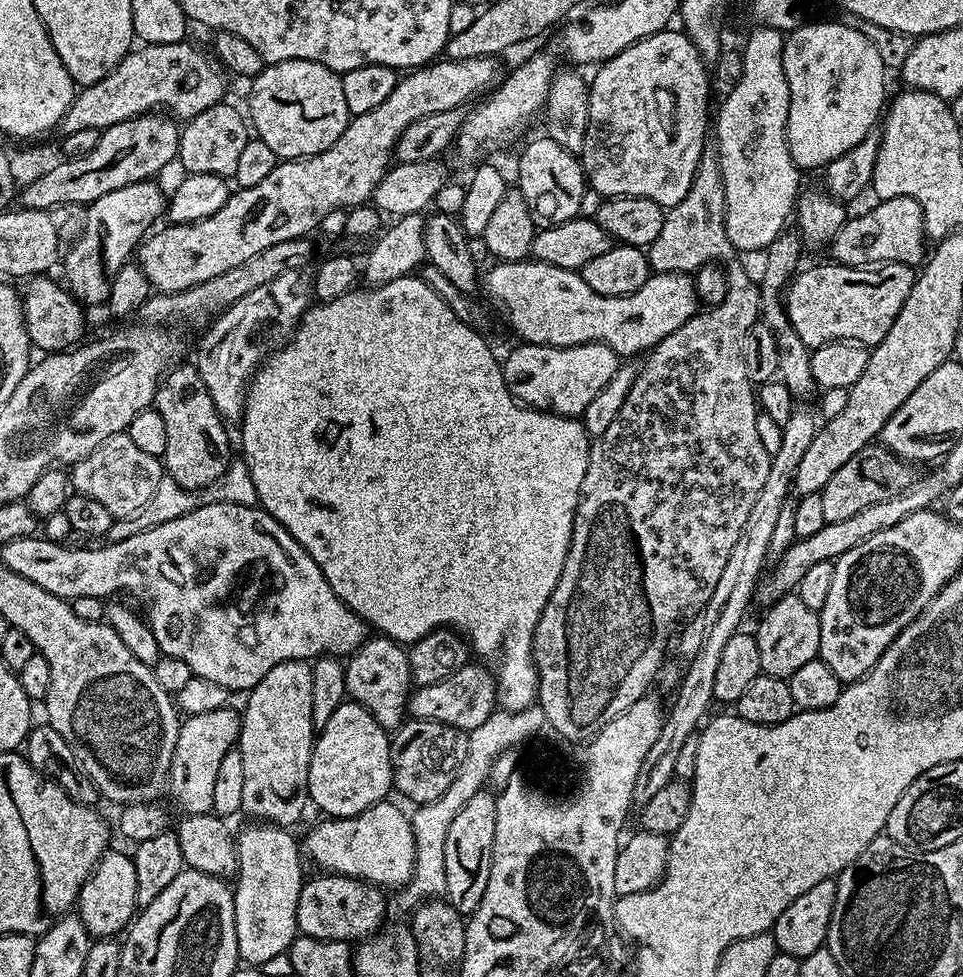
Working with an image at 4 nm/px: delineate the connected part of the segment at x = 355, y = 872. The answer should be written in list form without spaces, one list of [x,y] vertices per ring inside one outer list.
[[[381,802],[370,806],[357,816],[341,816],[339,818],[321,819],[321,824],[309,834],[306,842],[313,860],[332,874],[352,876],[356,880],[364,880],[367,884],[374,884],[381,890],[399,890],[412,881],[415,864],[415,842],[412,833],[412,822],[409,813],[403,812],[396,804]]]

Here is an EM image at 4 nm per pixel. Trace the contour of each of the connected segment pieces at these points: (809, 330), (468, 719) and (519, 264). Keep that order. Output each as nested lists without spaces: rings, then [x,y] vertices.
[[[827,263],[820,264],[817,268],[805,267],[797,272],[786,289],[788,321],[794,326],[798,338],[802,338],[804,347],[809,350],[820,348],[835,340],[856,340],[859,344],[869,346],[882,342],[882,338],[886,338],[886,330],[894,326],[894,318],[898,318],[898,310],[902,310],[917,273],[906,264],[847,268],[844,264]]]
[[[469,662],[440,683],[415,689],[409,695],[407,711],[413,719],[442,722],[468,734],[496,711],[498,701],[495,673],[489,667]]]
[[[529,258],[527,260],[510,260],[507,262],[493,263],[493,268],[488,273],[483,273],[482,276],[482,292],[492,299],[492,304],[498,311],[504,312],[504,316],[508,319],[508,324],[514,331],[520,335],[519,339],[526,344],[549,344],[555,348],[565,348],[566,346],[578,346],[579,344],[605,344],[610,346],[610,350],[614,350],[617,356],[621,358],[632,358],[635,352],[639,354],[647,353],[649,350],[656,347],[656,343],[662,338],[666,338],[670,334],[674,334],[674,330],[678,330],[684,325],[691,316],[697,315],[698,301],[696,298],[696,285],[691,275],[682,272],[657,272],[649,275],[646,281],[638,290],[634,290],[634,294],[629,296],[603,296],[598,294],[598,290],[590,290],[590,286],[586,286],[586,282],[580,277],[579,271],[563,268],[562,266],[550,266],[543,264],[541,260]]]

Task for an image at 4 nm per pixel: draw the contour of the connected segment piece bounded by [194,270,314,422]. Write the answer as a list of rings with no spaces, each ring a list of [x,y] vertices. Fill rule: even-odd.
[[[306,270],[280,274],[273,281],[243,295],[227,311],[218,314],[203,331],[205,334],[194,363],[223,419],[236,422],[243,417],[245,392],[255,371],[267,357],[266,346],[270,342],[281,343],[296,331],[314,296],[313,279]]]

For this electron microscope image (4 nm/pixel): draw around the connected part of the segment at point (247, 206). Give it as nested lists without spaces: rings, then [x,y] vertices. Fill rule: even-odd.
[[[479,56],[465,60],[444,58],[401,75],[394,86],[394,94],[390,94],[390,98],[386,98],[382,106],[370,110],[370,114],[351,117],[338,142],[334,142],[334,146],[330,146],[322,154],[305,156],[303,160],[285,160],[277,163],[267,178],[262,178],[262,182],[258,182],[258,186],[233,191],[226,206],[222,206],[222,210],[218,210],[218,214],[210,218],[202,218],[189,224],[168,224],[161,232],[153,231],[145,236],[138,245],[138,256],[140,254],[138,263],[143,268],[146,278],[157,293],[186,291],[210,278],[218,278],[218,274],[226,274],[226,270],[246,262],[246,258],[254,258],[254,254],[262,254],[262,250],[266,250],[266,246],[274,246],[274,242],[286,242],[299,236],[307,237],[312,234],[308,232],[312,231],[315,233],[326,214],[330,214],[335,208],[347,210],[355,208],[358,204],[369,203],[374,190],[393,163],[396,143],[402,130],[406,130],[410,122],[418,122],[418,118],[426,118],[442,110],[459,108],[467,105],[466,102],[471,96],[484,91],[487,93],[501,75],[496,63],[498,60],[494,56]]]

